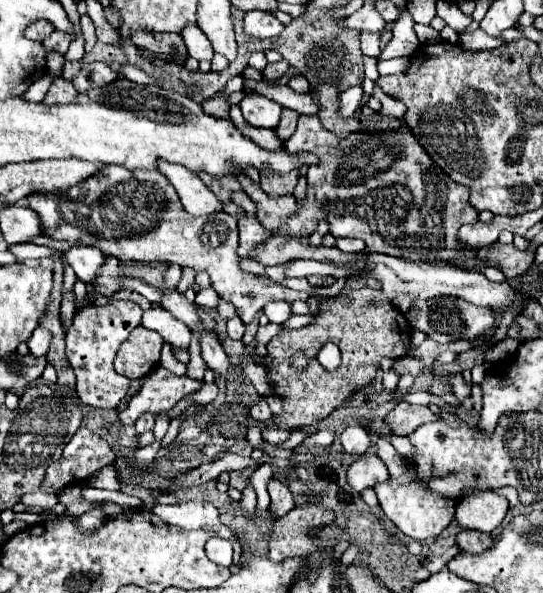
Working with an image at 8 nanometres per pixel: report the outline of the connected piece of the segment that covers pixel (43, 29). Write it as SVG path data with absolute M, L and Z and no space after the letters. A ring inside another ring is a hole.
M37 21L25 29L25 37L31 41L43 41L53 33L53 25L49 21Z

